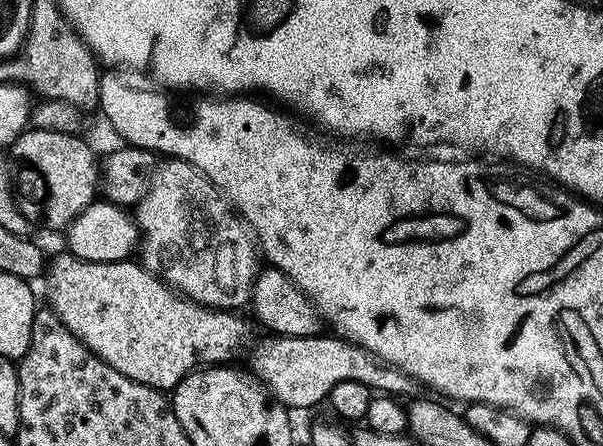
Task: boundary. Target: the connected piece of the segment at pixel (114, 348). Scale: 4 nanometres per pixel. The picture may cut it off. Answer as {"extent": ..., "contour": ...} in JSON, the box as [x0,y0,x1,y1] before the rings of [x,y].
{"extent":[47,253,253,392],"contour":[[[62,253],[52,256],[47,267],[49,279],[48,306],[71,333],[75,333],[97,354],[111,369],[119,369],[123,377],[139,381],[157,391],[172,392],[178,381],[202,365],[225,365],[236,351],[250,346],[249,338],[253,331],[249,328],[250,320],[241,313],[219,311],[216,307],[204,307],[193,299],[187,299],[180,291],[173,290],[169,284],[157,278],[140,262],[123,263],[88,263],[76,259],[74,255]]]}

